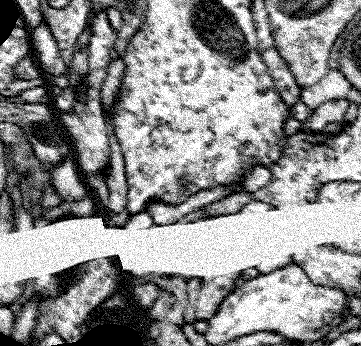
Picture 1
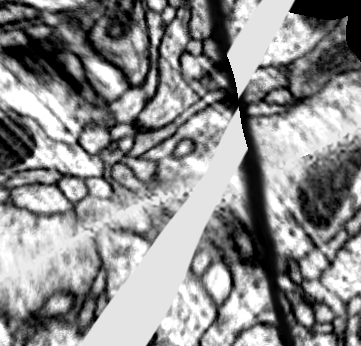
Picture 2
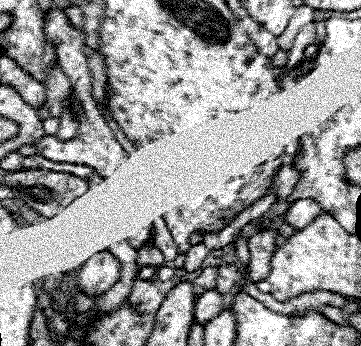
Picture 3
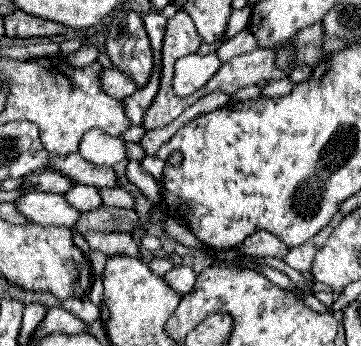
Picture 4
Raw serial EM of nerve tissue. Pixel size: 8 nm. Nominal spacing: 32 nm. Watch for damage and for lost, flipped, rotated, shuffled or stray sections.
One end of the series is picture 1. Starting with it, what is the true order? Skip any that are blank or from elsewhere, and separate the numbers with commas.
1, 3, 2, 4

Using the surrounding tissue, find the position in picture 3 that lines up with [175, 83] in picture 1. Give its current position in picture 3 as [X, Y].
[165, 67]

